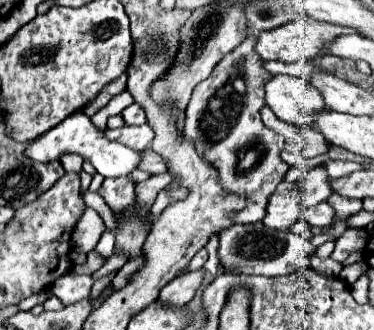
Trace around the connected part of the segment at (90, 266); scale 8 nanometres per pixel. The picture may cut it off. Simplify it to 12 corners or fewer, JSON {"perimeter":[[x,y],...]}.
{"perimeter":[[87,254],[83,265],[76,265],[76,274],[93,274],[104,264],[101,256]]}

